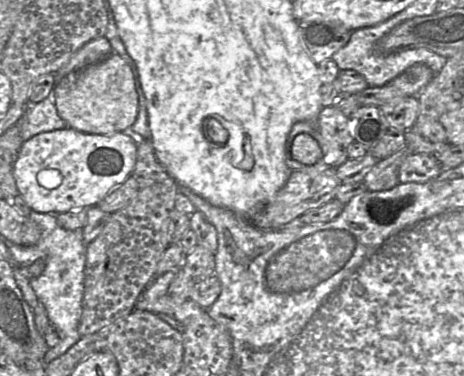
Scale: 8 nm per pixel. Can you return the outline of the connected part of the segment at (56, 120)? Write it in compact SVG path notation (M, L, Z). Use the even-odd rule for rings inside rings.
M52 97L45 100L28 104L25 113L16 123L20 129L23 141L48 131L66 128L66 122L59 116Z

